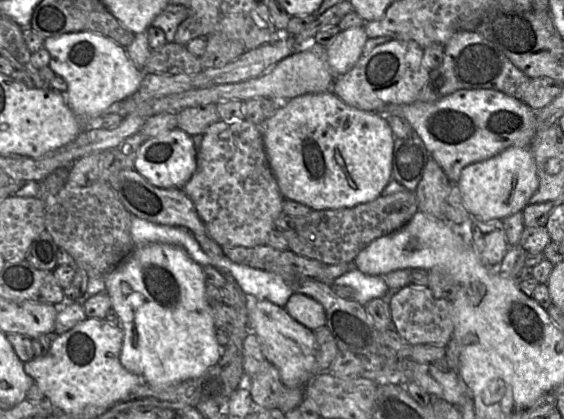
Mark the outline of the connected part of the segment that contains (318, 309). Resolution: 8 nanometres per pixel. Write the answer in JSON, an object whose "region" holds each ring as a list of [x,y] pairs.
{"region":[[[294,292],[284,309],[312,332],[326,323],[323,305],[305,294]]]}

